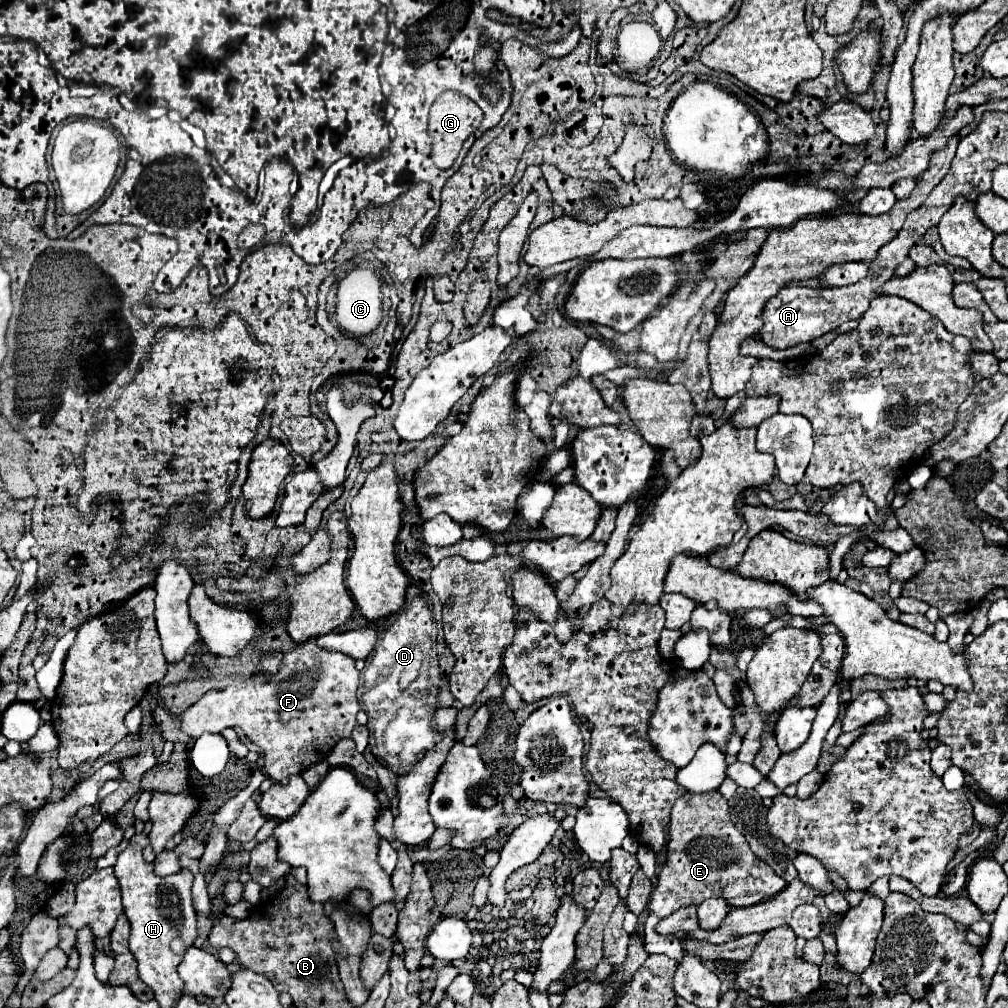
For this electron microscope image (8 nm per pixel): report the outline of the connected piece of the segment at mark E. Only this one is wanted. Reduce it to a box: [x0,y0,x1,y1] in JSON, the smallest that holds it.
[648,790,786,918]

